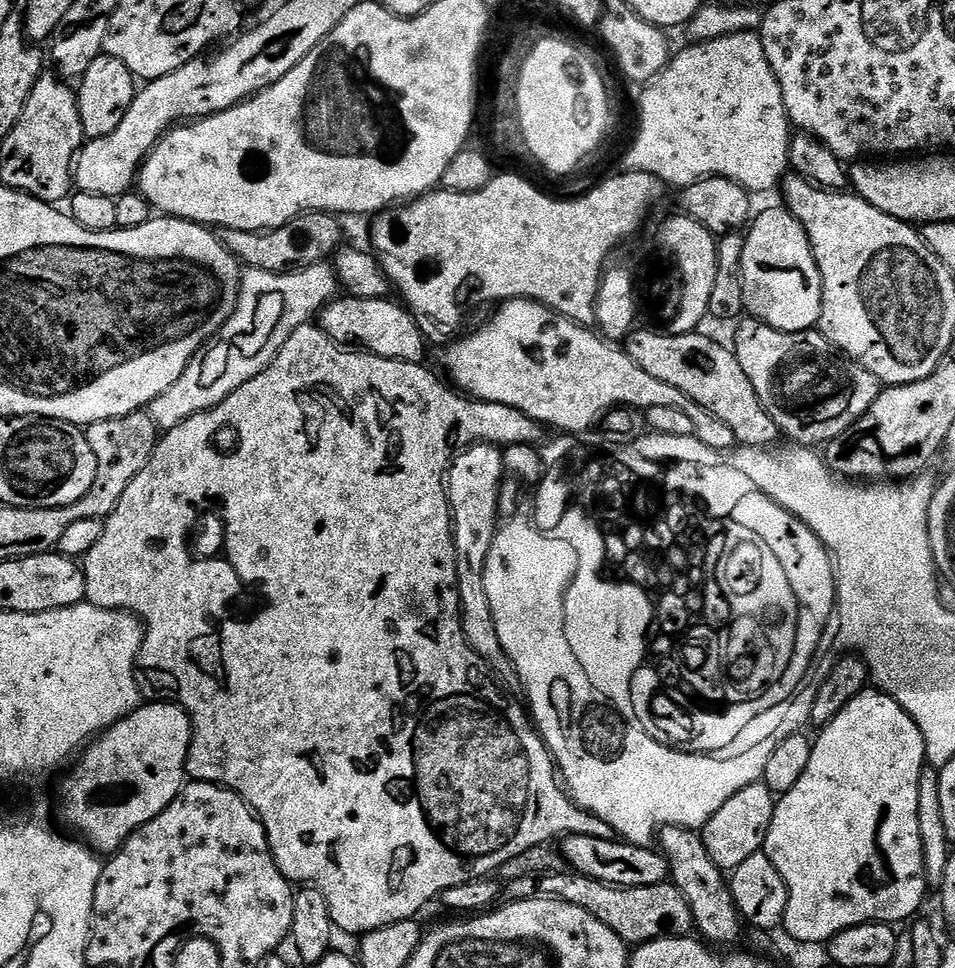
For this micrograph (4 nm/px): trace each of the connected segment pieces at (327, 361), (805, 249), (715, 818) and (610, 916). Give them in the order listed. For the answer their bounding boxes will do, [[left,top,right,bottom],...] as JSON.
[[83,323,617,934],[744,207,824,332],[702,782,777,874],[502,870,694,946]]

